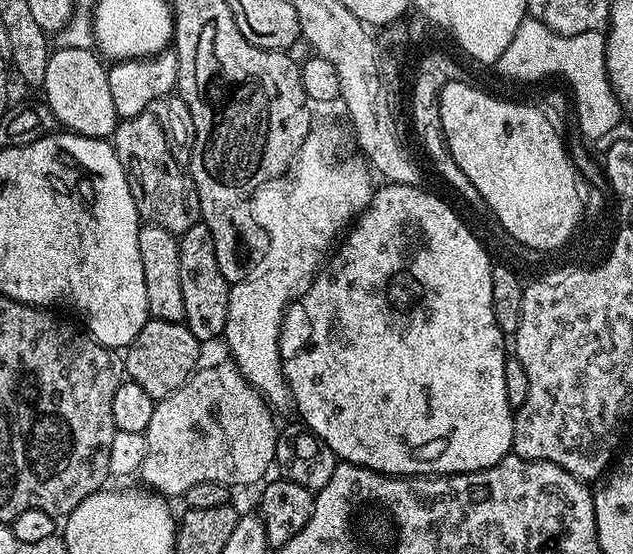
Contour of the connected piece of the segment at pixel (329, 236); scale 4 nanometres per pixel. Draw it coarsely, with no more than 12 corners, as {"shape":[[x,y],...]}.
{"shape":[[325,127],[255,189],[265,256],[229,288],[223,343],[291,403],[285,311],[374,190]]}

